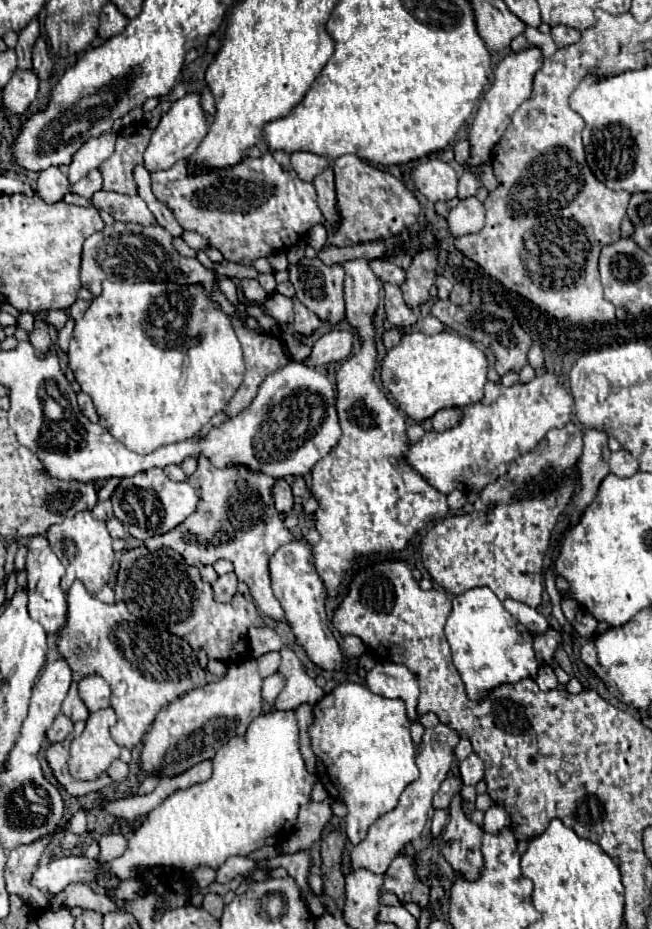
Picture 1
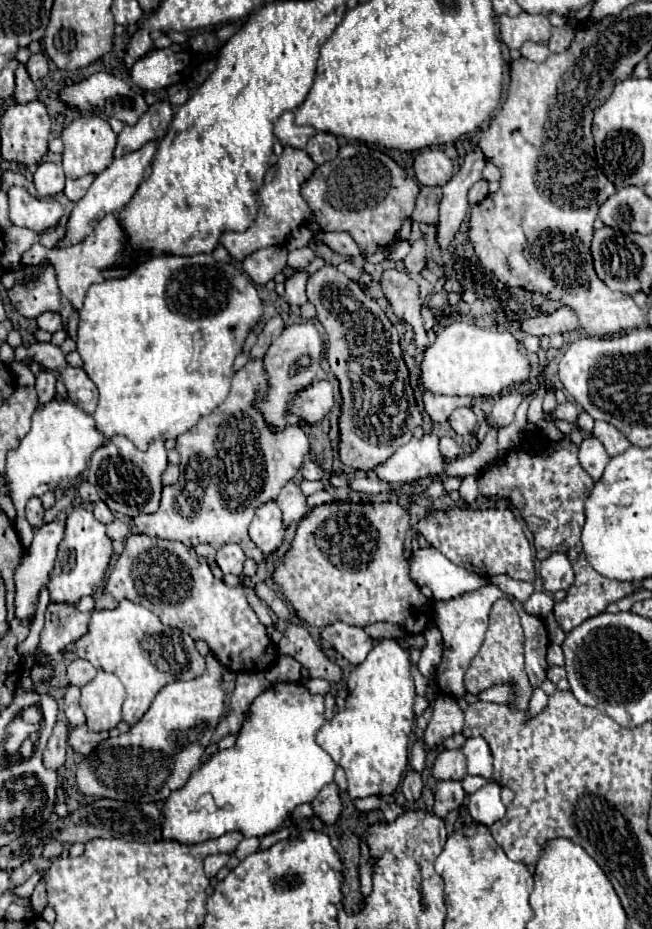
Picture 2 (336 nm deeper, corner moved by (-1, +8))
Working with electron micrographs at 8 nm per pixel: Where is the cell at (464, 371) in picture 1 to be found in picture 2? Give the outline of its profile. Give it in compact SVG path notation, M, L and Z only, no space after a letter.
M454 320L448 326L438 328L436 342L424 352L420 366L420 382L432 394L448 396L496 396L502 390L528 382L530 360L522 344L510 332L494 332L478 328L472 322Z

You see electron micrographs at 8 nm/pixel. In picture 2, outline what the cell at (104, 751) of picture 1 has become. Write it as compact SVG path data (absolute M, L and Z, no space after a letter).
M98 670L94 680L80 688L80 706L86 714L86 724L92 732L102 732L114 728L122 720L122 702L124 702L124 686L116 674Z

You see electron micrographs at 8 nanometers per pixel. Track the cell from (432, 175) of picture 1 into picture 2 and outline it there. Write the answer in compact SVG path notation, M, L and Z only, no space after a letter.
M424 148L414 158L414 174L424 186L444 186L454 176L454 164L440 148Z

